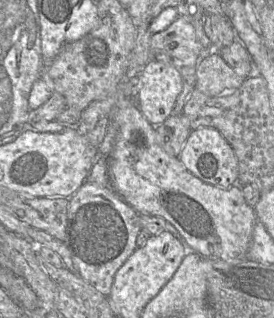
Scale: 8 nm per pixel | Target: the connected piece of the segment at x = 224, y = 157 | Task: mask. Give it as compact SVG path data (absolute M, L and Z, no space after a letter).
M213 127L192 130L178 158L205 183L220 188L238 185L238 159L234 149Z

